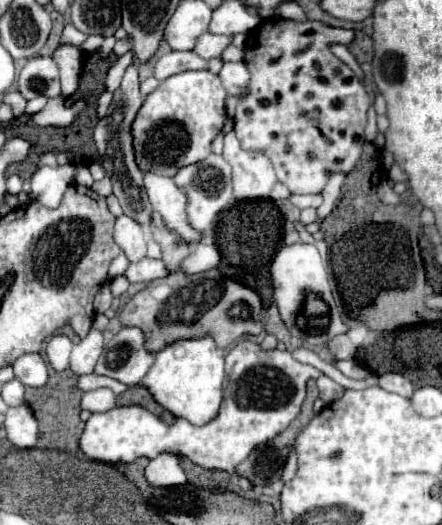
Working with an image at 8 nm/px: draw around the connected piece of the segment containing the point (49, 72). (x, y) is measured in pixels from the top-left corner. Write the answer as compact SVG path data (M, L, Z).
M31 57L21 69L17 85L25 99L33 99L35 95L61 95L59 71L53 57Z

